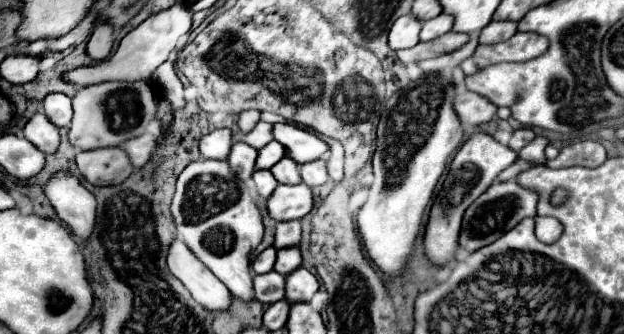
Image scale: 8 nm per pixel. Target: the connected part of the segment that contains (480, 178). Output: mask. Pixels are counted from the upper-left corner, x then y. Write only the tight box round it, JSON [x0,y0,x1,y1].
[425,133,517,265]

